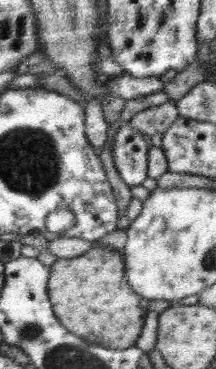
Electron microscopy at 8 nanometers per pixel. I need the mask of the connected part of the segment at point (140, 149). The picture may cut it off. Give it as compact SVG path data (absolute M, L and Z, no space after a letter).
M124 120L113 144L113 163L120 178L129 188L140 185L140 181L146 179L146 157L149 157L144 133L136 131L129 120Z

